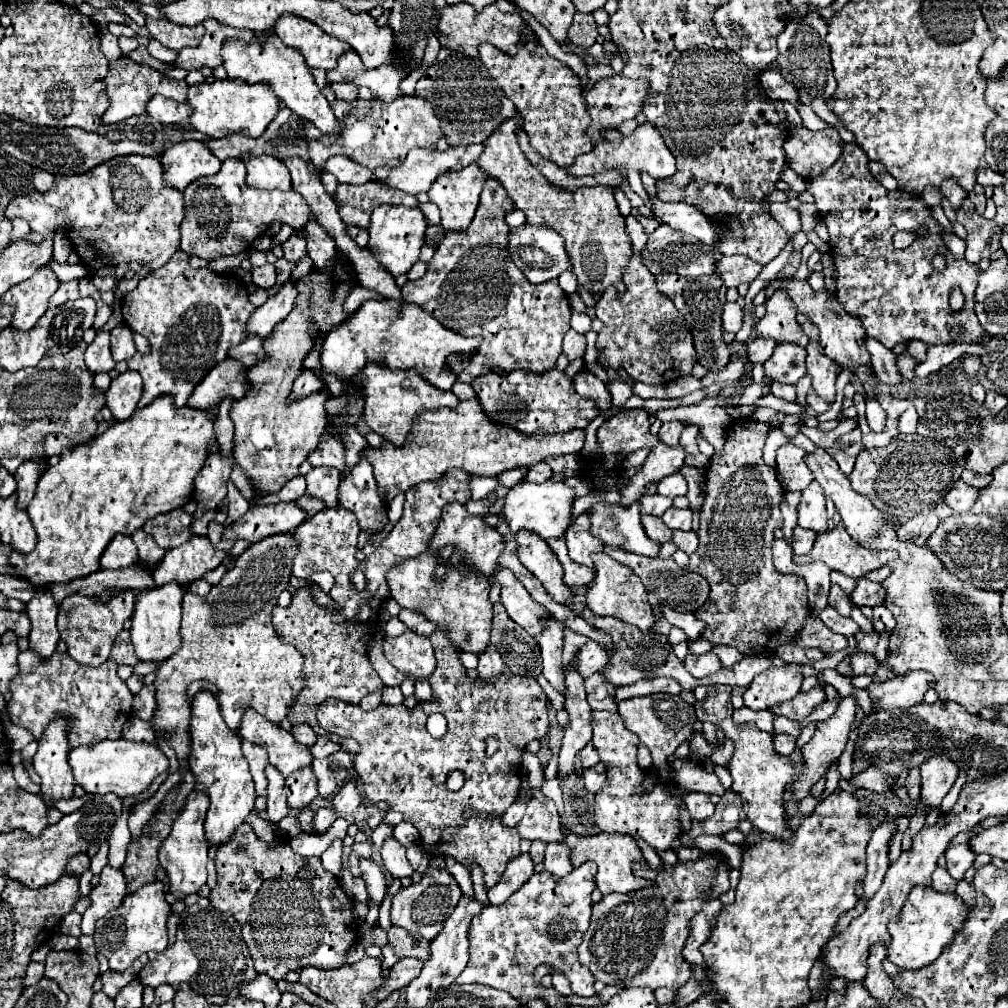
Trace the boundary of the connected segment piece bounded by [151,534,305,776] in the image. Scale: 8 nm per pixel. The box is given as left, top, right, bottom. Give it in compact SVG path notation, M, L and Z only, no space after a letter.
M267 536L251 544L205 598L185 592L181 604L181 648L157 668L157 708L151 718L155 734L159 732L175 750L181 776L189 770L191 698L187 696L187 688L193 680L211 680L219 688L219 708L227 712L227 726L235 734L239 734L239 724L247 708L281 724L289 716L289 702L303 690L303 656L293 646L283 644L271 626L271 610L289 584L291 558L295 554L293 536Z

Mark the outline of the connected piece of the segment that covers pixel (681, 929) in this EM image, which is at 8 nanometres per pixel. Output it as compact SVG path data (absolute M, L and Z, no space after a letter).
M705 854L697 862L679 862L677 866L659 872L646 863L635 863L633 871L639 875L642 871L651 871L651 886L629 892L629 894L611 894L603 896L601 902L593 904L591 908L591 922L589 930L583 934L583 942L577 948L579 962L591 970L591 974L611 986L619 988L637 988L637 986L649 986L649 988L661 988L667 986L671 990L677 990L691 978L691 966L683 962L683 946L687 940L689 920L701 910L701 904L713 898L719 898L723 892L729 890L729 862L721 854Z

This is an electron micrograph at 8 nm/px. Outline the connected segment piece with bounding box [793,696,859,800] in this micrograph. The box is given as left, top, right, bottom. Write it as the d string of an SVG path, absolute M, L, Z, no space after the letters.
M845 696L845 698L841 698L841 702L839 702L839 706L837 706L837 712L835 712L829 720L821 722L821 724L817 726L815 736L803 746L803 758L805 758L807 770L805 770L803 776L799 776L799 780L793 782L795 800L803 800L803 798L809 794L809 790L815 786L815 782L827 772L827 764L833 762L833 760L837 760L837 758L843 754L843 750L845 750L845 746L847 746L847 740L849 740L851 726L853 726L853 722L855 722L855 712L857 712L857 708L859 708L859 704L857 704L855 696Z

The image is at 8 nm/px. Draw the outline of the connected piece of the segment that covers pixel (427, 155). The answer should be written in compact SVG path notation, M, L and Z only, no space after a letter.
M483 144L457 146L457 148L449 146L445 152L413 148L407 154L407 160L391 170L385 184L403 190L407 194L427 192L441 172L461 170L463 166L475 162L481 152Z

